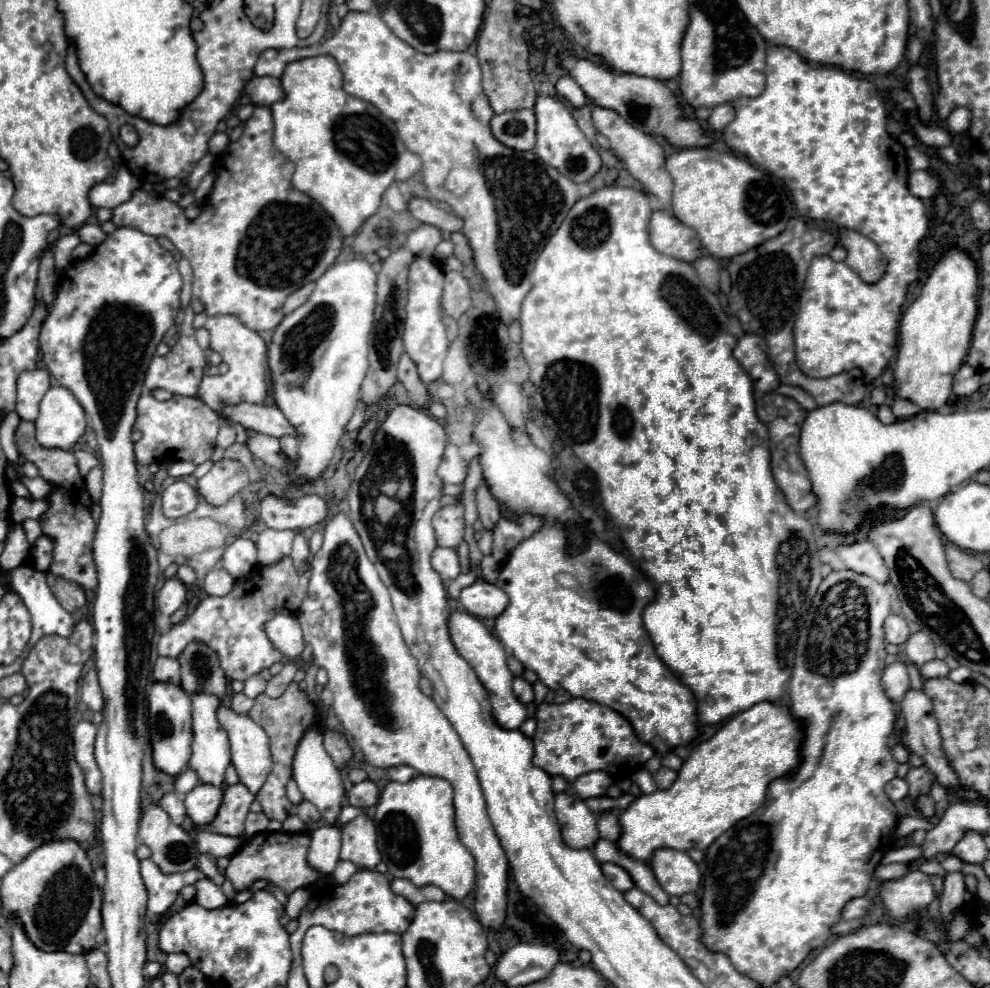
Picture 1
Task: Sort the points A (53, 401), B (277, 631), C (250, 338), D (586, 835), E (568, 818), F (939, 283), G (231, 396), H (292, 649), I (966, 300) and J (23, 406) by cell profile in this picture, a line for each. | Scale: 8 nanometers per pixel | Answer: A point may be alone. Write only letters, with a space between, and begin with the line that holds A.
A
B H
C G
D E
F I
J

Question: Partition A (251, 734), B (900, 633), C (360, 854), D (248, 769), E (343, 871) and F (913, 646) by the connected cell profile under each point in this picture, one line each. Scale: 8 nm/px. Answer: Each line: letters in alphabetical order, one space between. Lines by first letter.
A D
B
C
E
F

